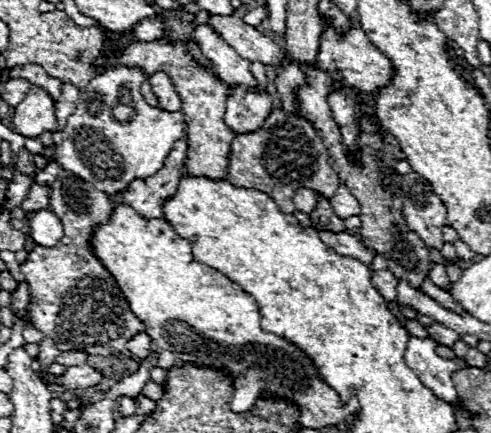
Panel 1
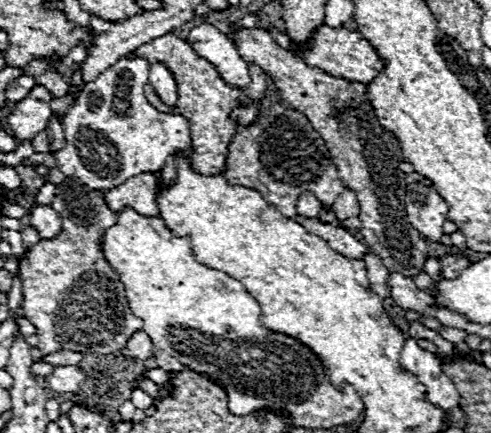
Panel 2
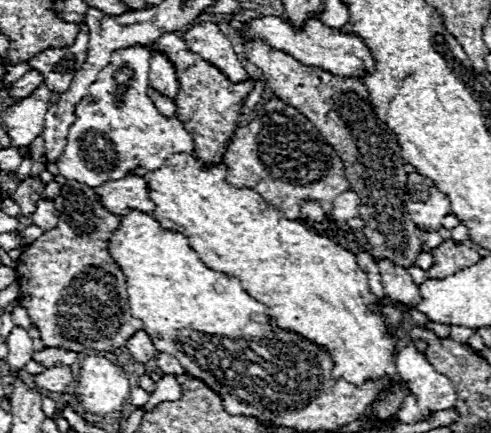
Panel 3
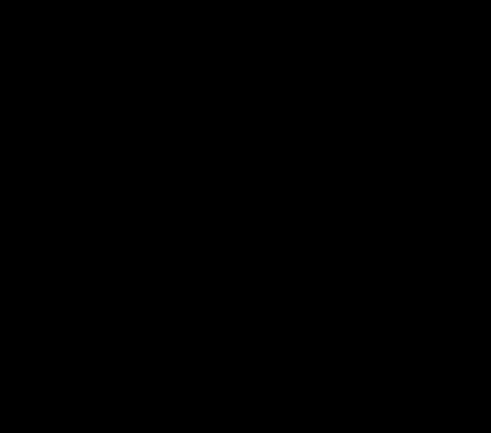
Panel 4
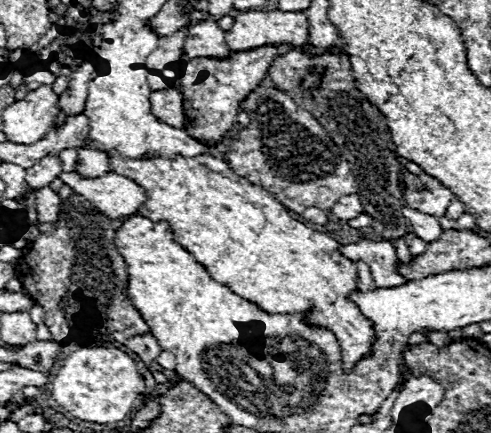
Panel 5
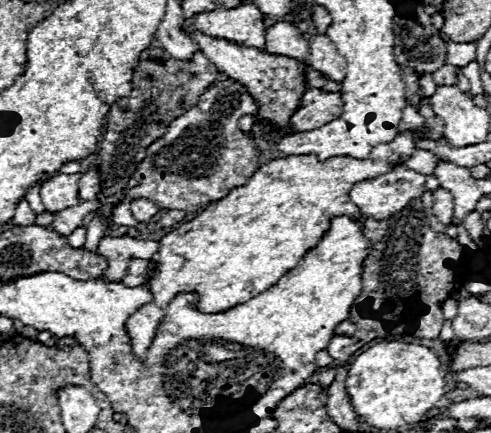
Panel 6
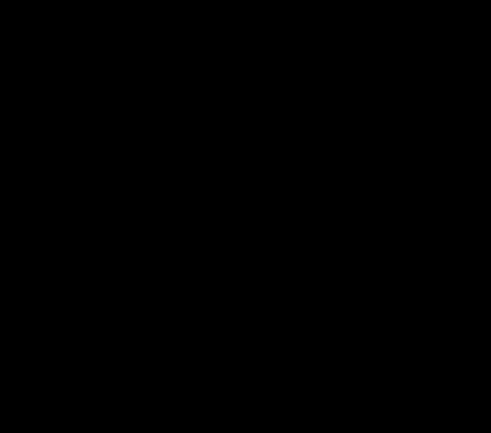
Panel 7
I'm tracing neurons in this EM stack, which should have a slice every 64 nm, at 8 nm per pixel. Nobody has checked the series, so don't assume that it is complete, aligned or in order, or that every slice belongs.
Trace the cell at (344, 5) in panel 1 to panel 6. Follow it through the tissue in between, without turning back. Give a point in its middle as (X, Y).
(169, 34)

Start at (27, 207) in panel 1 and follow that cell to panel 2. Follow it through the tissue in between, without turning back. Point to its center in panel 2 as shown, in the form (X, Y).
(46, 195)

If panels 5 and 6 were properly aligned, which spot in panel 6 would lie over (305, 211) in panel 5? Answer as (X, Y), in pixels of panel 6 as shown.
(185, 211)

